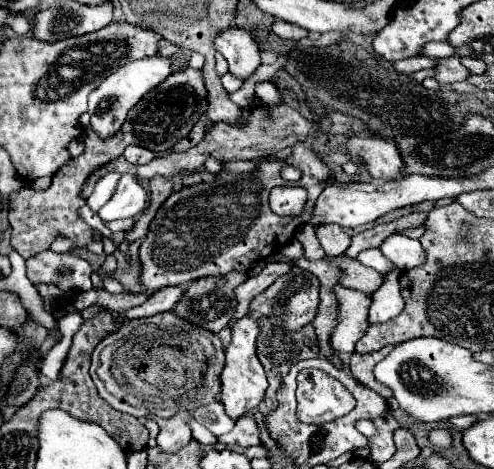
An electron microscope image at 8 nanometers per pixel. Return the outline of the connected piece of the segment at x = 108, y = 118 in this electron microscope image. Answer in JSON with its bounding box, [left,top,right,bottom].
[89,54,173,138]

